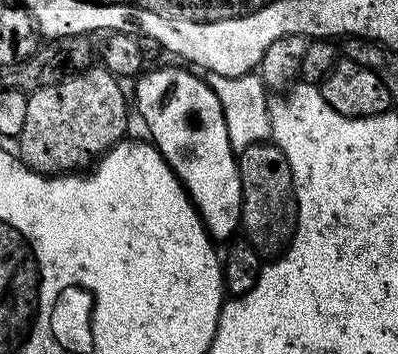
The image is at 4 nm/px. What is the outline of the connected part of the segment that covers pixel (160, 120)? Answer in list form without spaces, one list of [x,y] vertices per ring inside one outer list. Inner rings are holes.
[[[186,66],[178,67],[182,68],[143,71],[137,77],[138,86],[135,94],[132,94],[132,100],[137,115],[138,112],[142,115],[150,131],[149,139],[182,181],[206,231],[215,241],[229,241],[235,235],[233,232],[239,231],[242,223],[242,187],[236,149],[228,138],[228,126],[224,122],[220,98],[212,94],[205,79],[197,71]],[[162,84],[170,84],[170,88]]]

